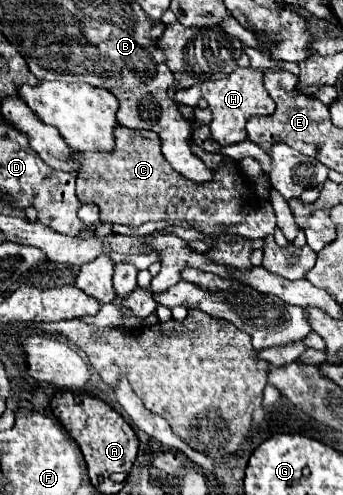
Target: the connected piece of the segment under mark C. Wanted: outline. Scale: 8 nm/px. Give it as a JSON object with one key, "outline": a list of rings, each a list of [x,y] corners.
{"outline":[[[117,125],[117,129],[115,129],[115,143],[117,143],[117,151],[113,151],[111,155],[107,155],[107,153],[75,153],[77,155],[77,161],[83,165],[83,169],[77,173],[77,199],[81,201],[81,203],[95,203],[99,209],[101,209],[101,219],[103,219],[103,223],[125,223],[125,225],[131,225],[131,227],[137,227],[137,225],[143,225],[143,223],[147,223],[147,221],[157,221],[157,219],[187,219],[195,229],[199,229],[199,231],[203,231],[203,233],[223,233],[223,225],[237,225],[237,223],[241,223],[245,217],[247,217],[247,211],[245,211],[245,207],[243,207],[243,203],[247,201],[247,199],[251,199],[249,195],[251,195],[251,189],[249,189],[249,185],[245,183],[245,179],[243,179],[243,175],[239,173],[239,167],[233,163],[233,165],[229,165],[229,167],[221,167],[221,169],[217,169],[215,171],[215,179],[211,181],[211,183],[191,183],[189,179],[183,179],[177,171],[173,171],[173,167],[163,159],[163,153],[161,153],[161,139],[159,139],[159,135],[155,135],[153,131],[127,131],[127,127],[123,127],[123,125]]]}

